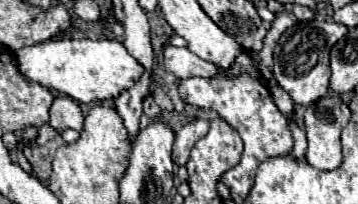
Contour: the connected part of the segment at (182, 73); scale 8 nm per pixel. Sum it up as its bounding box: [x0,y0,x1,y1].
[165,46,223,78]

